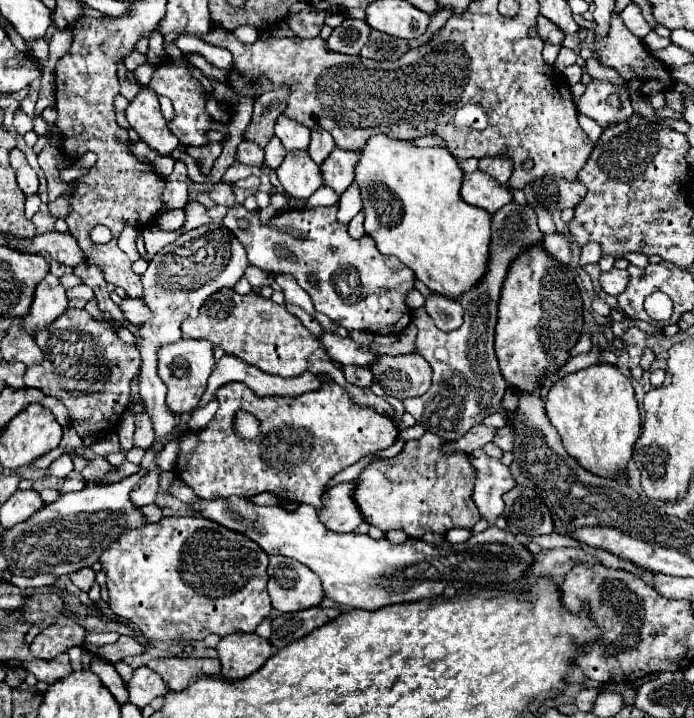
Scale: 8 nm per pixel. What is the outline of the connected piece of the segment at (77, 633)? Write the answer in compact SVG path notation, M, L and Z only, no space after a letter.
M67 613L57 615L57 621L45 627L31 643L31 653L39 659L53 659L73 645L83 645L85 629Z

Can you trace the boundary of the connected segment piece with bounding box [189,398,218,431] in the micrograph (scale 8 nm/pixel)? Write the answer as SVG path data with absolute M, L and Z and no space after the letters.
M214 398L205 407L198 408L193 411L192 418L189 422L189 428L192 431L199 431L204 428L214 417L218 409L218 401Z

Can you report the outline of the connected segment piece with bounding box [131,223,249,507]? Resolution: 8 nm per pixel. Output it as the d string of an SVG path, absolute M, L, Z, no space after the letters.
M201 225L197 229L191 229L183 233L177 241L165 245L149 263L149 269L141 275L143 281L143 301L151 307L153 319L139 325L139 335L143 339L141 343L141 399L145 405L145 411L149 413L149 419L153 421L153 429L161 445L153 445L145 451L145 457L141 461L141 467L147 469L147 475L141 477L141 481L131 491L131 499L135 505L143 507L149 503L155 503L155 497L159 493L159 475L161 469L157 465L157 457L165 443L171 439L175 429L175 415L165 405L165 393L167 387L157 375L157 349L167 343L175 343L181 337L181 321L187 317L197 317L201 305L207 301L209 295L223 287L235 287L235 283L245 275L245 269L249 267L247 253L239 239L225 229L223 225Z

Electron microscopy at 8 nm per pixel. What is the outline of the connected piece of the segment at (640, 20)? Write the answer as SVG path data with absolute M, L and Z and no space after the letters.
M631 1L631 3L621 11L621 17L623 17L627 29L629 29L633 35L637 35L639 39L643 39L643 37L651 31L651 27L647 25L647 21L645 21L643 15L641 15L641 9L639 9L639 5L637 5L635 1Z

